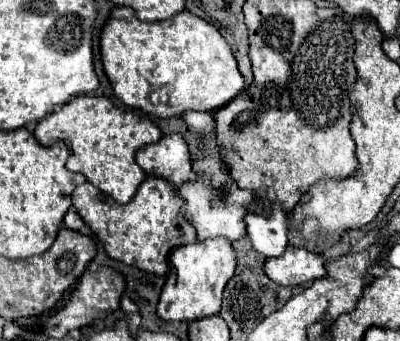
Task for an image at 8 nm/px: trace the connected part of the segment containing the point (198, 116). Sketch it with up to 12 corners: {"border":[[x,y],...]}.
{"border":[[184,112],[182,120],[200,136],[210,136],[214,120],[206,112]]}

